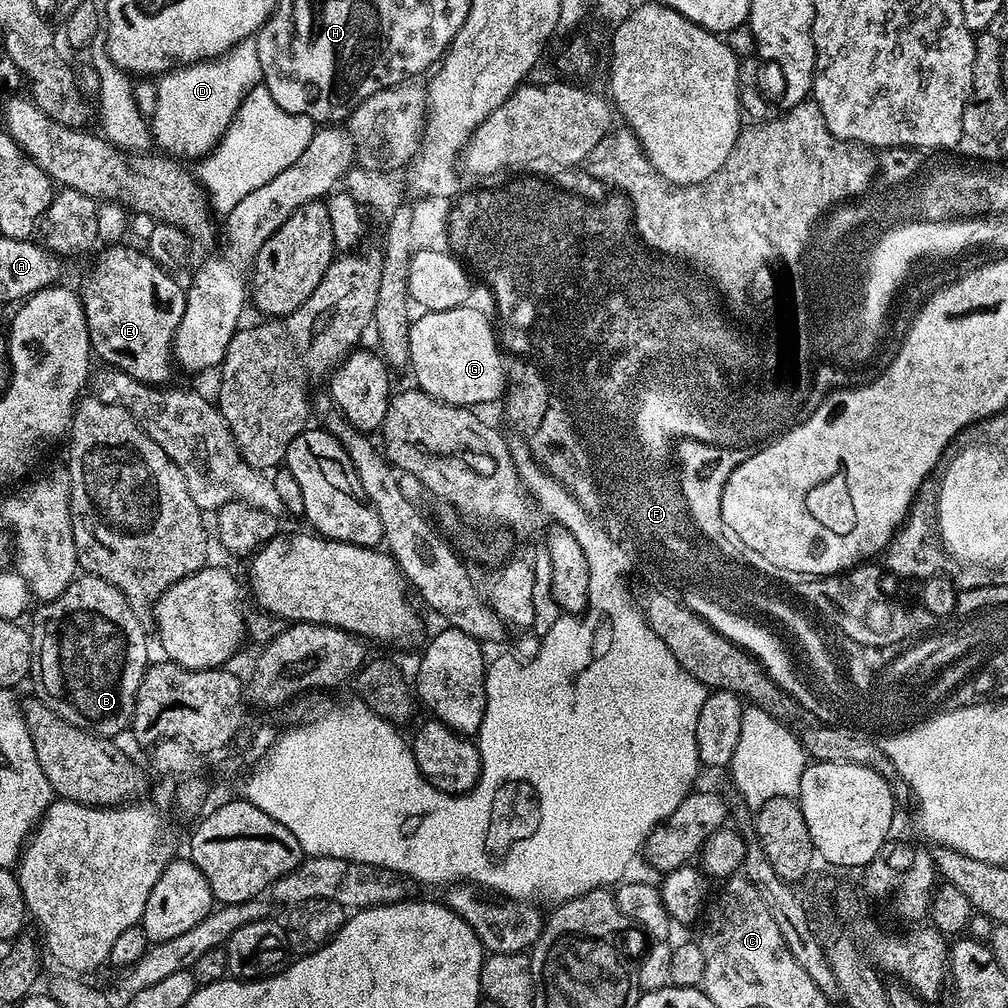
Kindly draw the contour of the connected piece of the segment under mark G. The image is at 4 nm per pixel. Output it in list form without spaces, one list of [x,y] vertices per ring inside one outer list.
[[[472,307],[451,308],[441,312],[425,311],[420,314],[424,316],[416,316],[411,321],[411,328],[408,329],[410,372],[414,377],[415,387],[441,400],[443,404],[477,406],[476,404],[488,404],[491,400],[499,401],[510,384],[509,373],[504,373],[506,356],[498,343],[497,329],[493,321],[492,324],[488,321],[486,313]]]

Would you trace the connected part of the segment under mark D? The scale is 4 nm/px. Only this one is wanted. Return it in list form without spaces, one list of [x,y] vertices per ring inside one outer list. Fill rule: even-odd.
[[[255,39],[238,42],[229,52],[215,56],[213,60],[199,60],[197,64],[186,64],[183,68],[173,68],[163,73],[155,81],[157,105],[150,117],[150,131],[155,147],[161,153],[181,161],[199,161],[208,155],[223,138],[230,126],[240,103],[259,85],[264,78],[264,63],[258,58]]]

